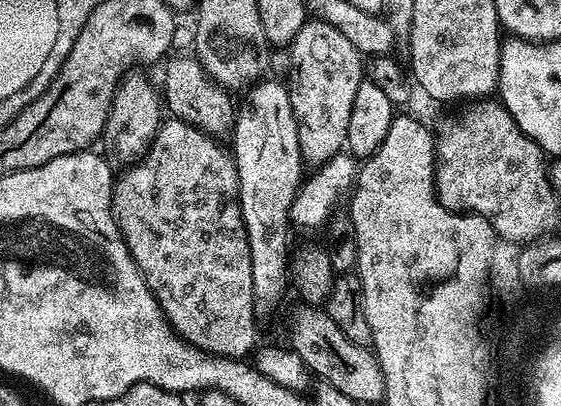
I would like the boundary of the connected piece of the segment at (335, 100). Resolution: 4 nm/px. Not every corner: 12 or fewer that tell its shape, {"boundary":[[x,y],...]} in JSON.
{"boundary":[[307,20],[286,84],[301,160],[343,150],[362,55]]}

